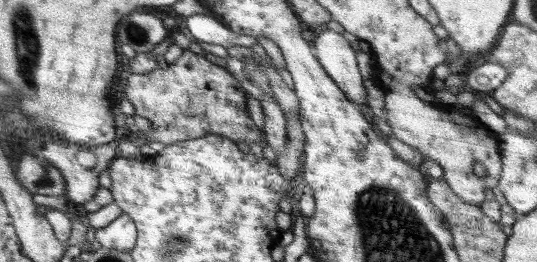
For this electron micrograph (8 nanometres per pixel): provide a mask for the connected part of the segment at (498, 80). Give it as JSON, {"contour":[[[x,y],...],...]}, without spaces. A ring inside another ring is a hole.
{"contour":[[[486,61],[466,73],[464,90],[474,91],[483,96],[499,88],[506,78],[508,78],[508,67],[504,67],[500,63]]]}

